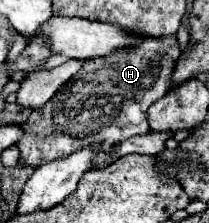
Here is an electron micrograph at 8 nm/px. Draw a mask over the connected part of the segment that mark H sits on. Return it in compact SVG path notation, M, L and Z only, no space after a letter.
M176 36L146 40L138 48L112 54L110 58L86 60L82 68L72 76L40 110L34 110L26 124L24 136L16 142L20 150L20 164L38 168L58 158L66 158L86 146L98 148L100 154L92 160L92 168L104 168L112 164L110 150L114 144L128 140L136 134L148 134L150 126L146 110L160 100L172 88L172 72L180 48Z

